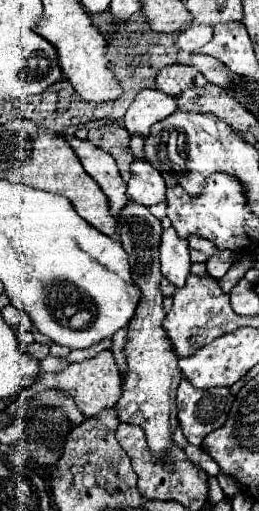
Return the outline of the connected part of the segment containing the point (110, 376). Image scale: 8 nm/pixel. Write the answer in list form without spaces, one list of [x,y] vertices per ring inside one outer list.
[[[105,350],[105,352],[99,352],[95,358],[83,360],[79,364],[69,364],[69,368],[65,372],[59,372],[59,374],[41,374],[37,378],[37,382],[33,386],[27,386],[25,390],[21,390],[19,396],[21,398],[31,398],[37,392],[47,390],[47,388],[57,388],[57,390],[65,390],[65,392],[73,394],[75,404],[83,412],[83,416],[85,418],[93,418],[101,410],[117,406],[117,400],[121,396],[121,374],[117,370],[113,352]]]

